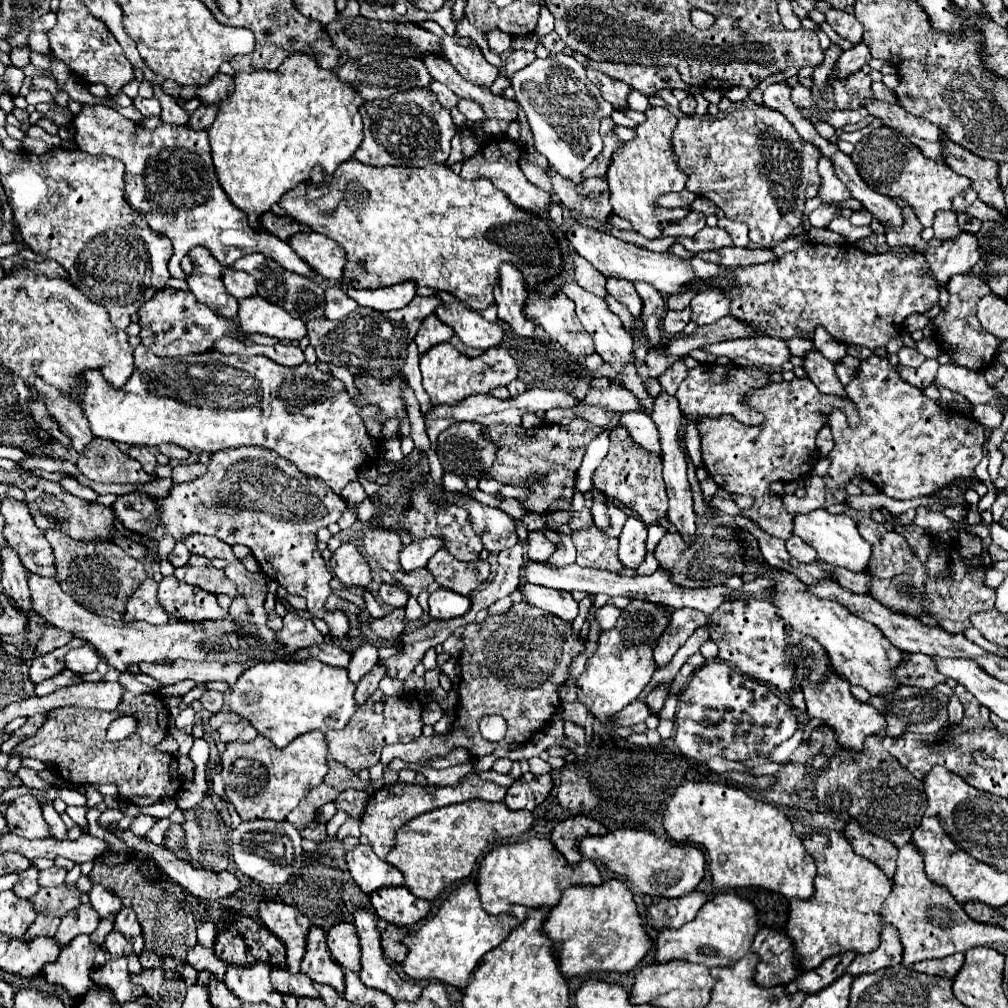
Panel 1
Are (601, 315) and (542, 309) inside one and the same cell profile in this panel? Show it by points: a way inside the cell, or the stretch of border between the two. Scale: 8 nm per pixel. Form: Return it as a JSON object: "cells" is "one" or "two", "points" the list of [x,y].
{"cells":"two","points":[[560,290],[562,290],[575,303],[575,312],[579,317],[580,323],[583,325],[583,328],[592,336],[592,339],[594,340],[595,352]]}

